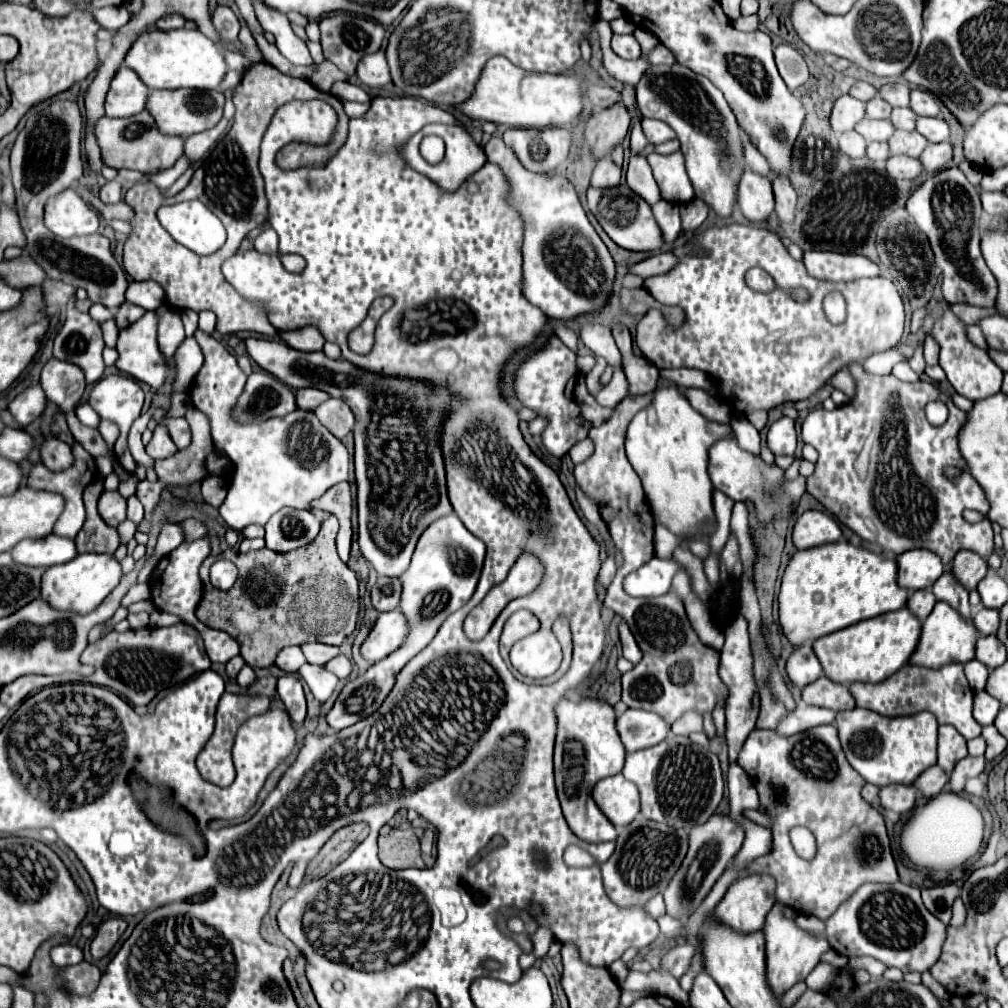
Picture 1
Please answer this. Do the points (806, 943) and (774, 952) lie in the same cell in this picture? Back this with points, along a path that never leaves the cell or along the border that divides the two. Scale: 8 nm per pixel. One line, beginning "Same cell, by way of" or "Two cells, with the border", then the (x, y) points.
Same cell, by way of (789, 964)

